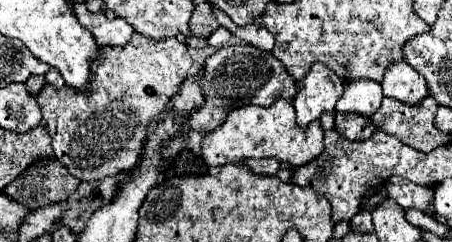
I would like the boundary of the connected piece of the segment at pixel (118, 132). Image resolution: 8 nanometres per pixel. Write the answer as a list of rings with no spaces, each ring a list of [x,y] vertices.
[[[134,33],[128,45],[104,47],[102,57],[106,61],[94,65],[94,89],[90,93],[74,93],[70,87],[56,89],[44,83],[36,95],[56,159],[80,181],[98,181],[138,165],[148,125],[168,111],[172,97],[192,67],[188,47],[176,37],[156,41],[140,33]]]

